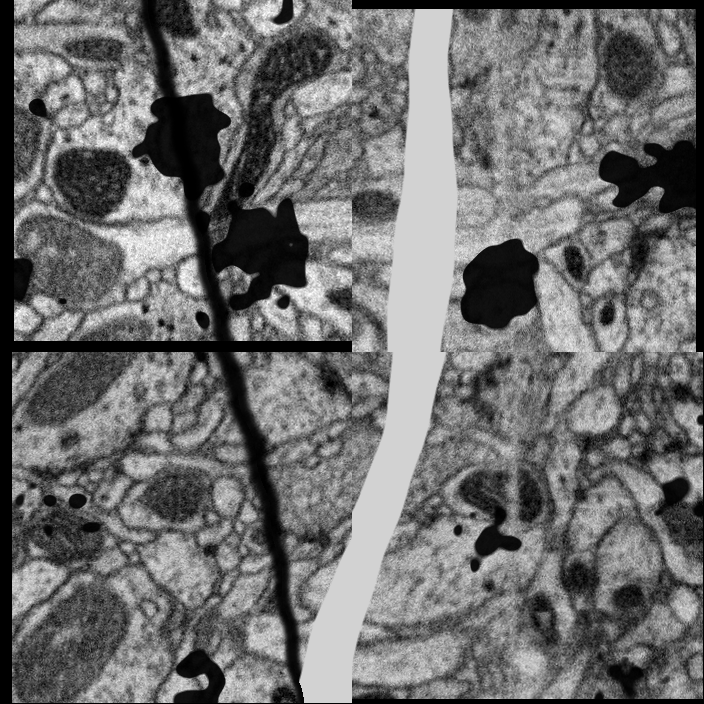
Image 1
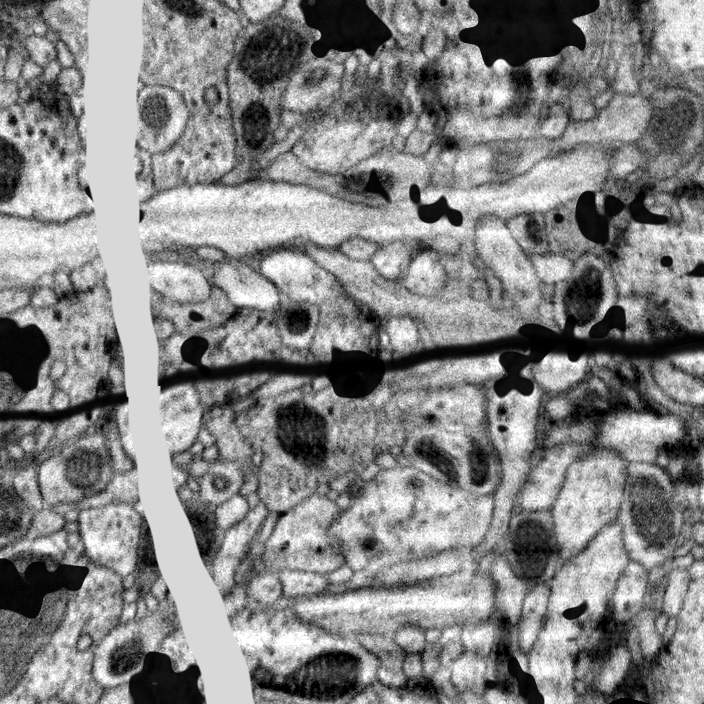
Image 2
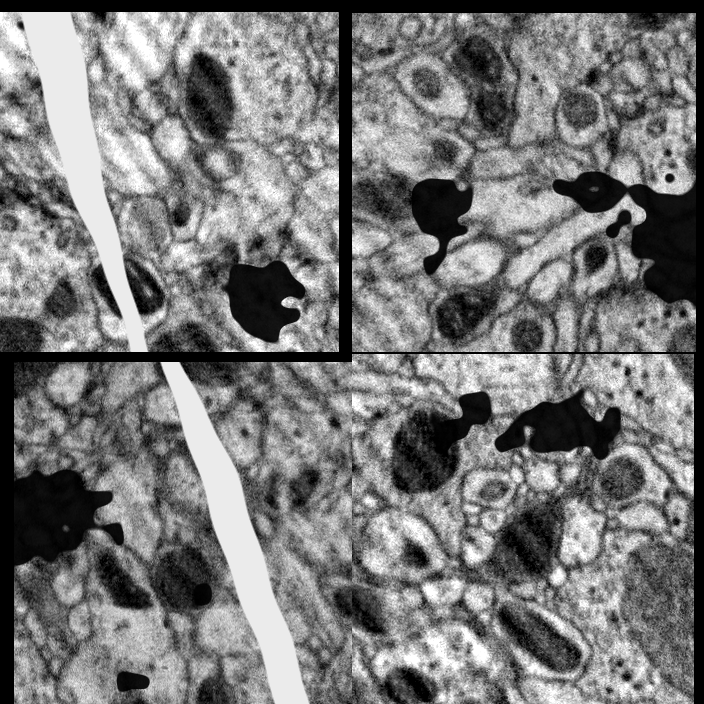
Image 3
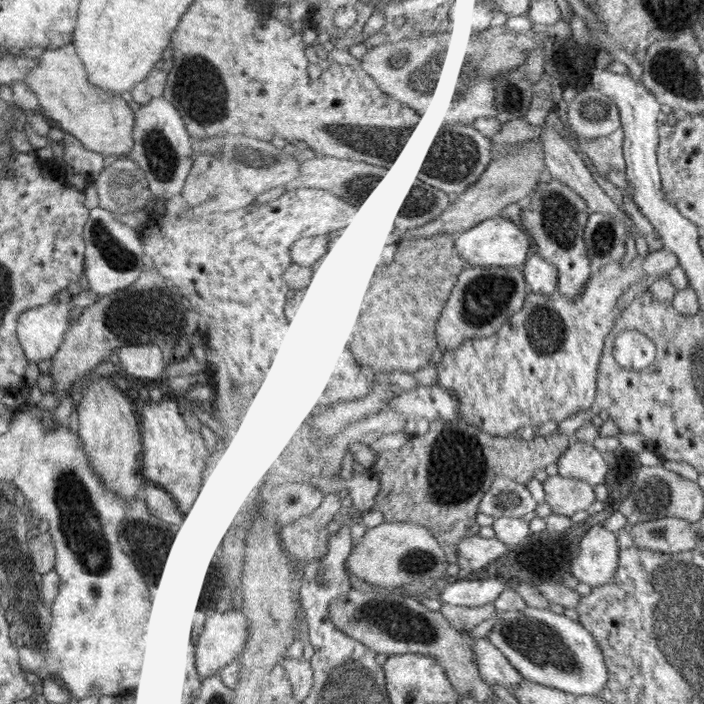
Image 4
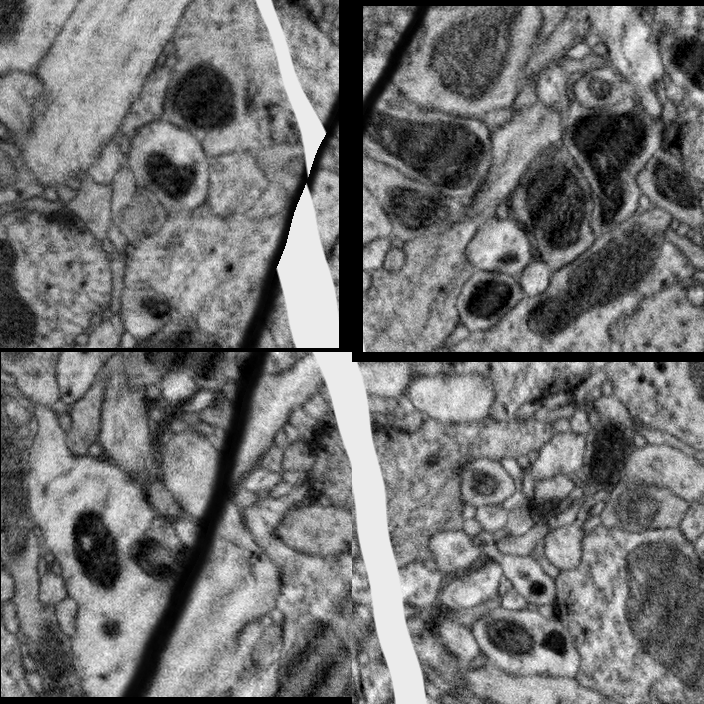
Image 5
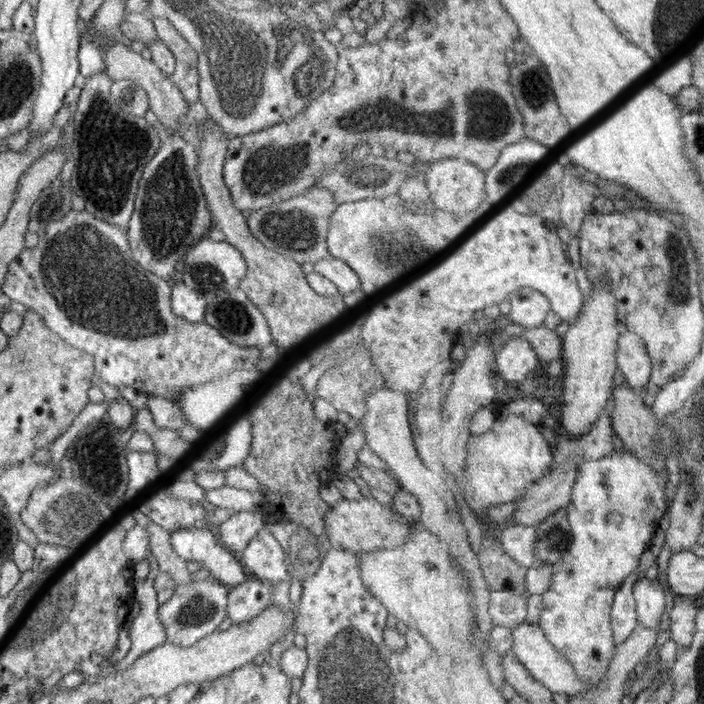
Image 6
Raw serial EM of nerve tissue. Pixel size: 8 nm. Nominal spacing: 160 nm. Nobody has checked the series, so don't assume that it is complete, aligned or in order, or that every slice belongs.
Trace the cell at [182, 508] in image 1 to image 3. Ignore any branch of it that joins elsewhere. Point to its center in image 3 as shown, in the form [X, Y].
[627, 475]

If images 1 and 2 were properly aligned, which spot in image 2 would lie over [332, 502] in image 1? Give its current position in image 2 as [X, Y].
[324, 445]

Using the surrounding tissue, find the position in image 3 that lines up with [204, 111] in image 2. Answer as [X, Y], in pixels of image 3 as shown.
[528, 114]

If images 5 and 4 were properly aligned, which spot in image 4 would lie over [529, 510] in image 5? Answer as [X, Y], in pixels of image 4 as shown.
[548, 521]

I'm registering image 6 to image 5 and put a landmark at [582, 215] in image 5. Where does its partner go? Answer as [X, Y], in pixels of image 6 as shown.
[141, 232]

